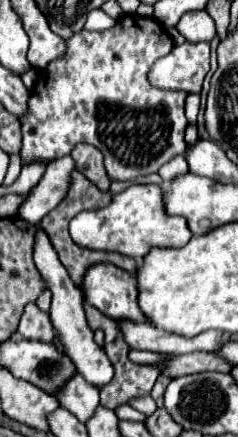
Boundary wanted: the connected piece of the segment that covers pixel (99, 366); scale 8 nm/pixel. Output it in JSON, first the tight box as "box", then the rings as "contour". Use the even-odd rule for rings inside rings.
{"box":[35,230,113,388],"contour":[[[43,230],[37,232],[37,240],[35,240],[35,264],[39,268],[39,272],[43,274],[49,290],[53,292],[53,302],[51,302],[51,324],[57,330],[67,354],[71,356],[71,360],[77,364],[77,372],[89,380],[91,384],[97,384],[99,388],[105,386],[111,378],[113,378],[113,365],[109,362],[107,354],[95,344],[93,340],[93,332],[89,332],[87,320],[85,320],[85,312],[83,312],[83,300],[81,300],[81,292],[79,288],[75,288],[73,280],[69,278],[67,270],[63,268],[63,264],[59,262],[59,256],[55,252],[55,248],[51,246],[47,234]]]}

